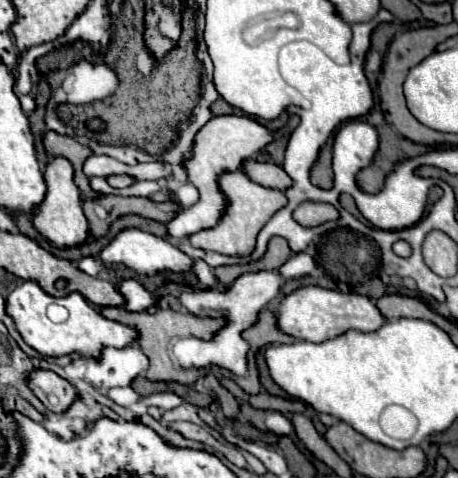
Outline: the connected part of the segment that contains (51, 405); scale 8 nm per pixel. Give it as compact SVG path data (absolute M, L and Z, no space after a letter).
M34 371L30 375L30 389L52 413L64 413L78 397L78 391L52 371Z

